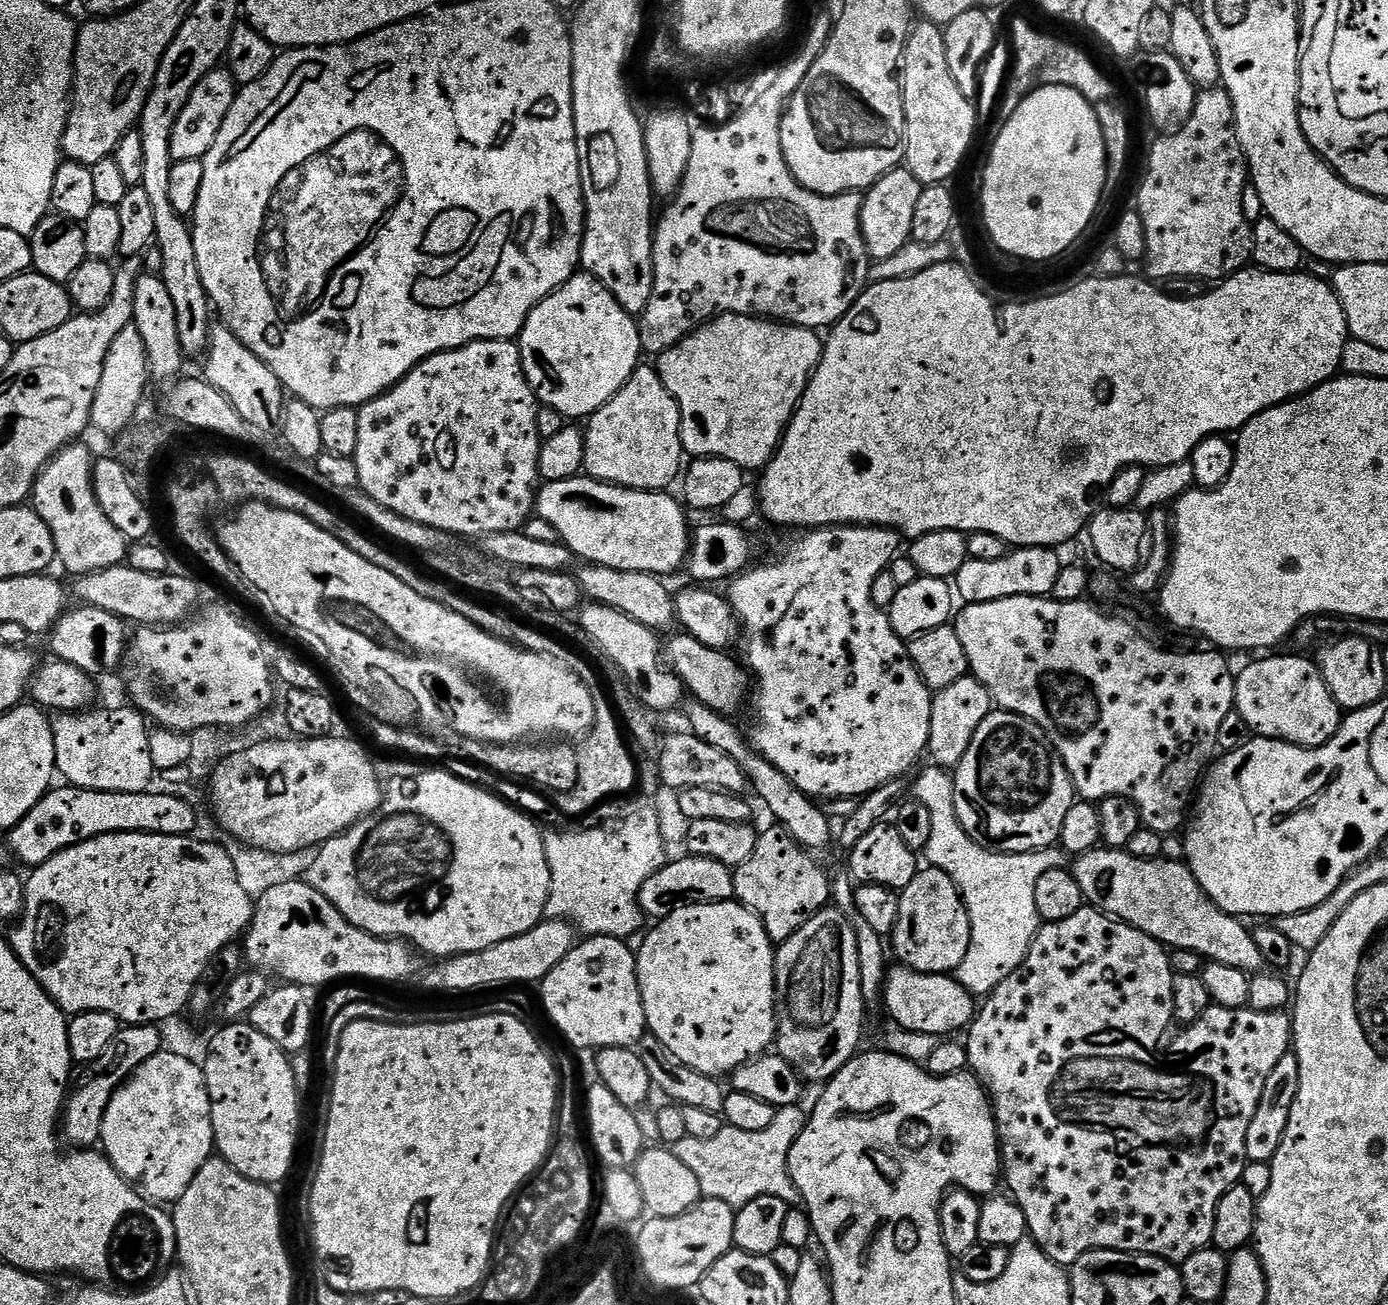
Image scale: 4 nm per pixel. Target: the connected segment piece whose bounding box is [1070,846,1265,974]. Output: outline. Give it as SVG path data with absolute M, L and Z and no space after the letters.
M1101 846L1093 848L1090 852L1079 853L1073 859L1076 861L1070 864L1070 871L1078 886L1082 886L1082 894L1091 907L1106 916L1122 921L1123 924L1142 930L1150 938L1164 945L1165 949L1190 950L1205 961L1222 966L1234 966L1249 974L1259 973L1265 967L1265 962L1262 958L1262 950L1258 950L1258 942L1254 942L1249 925L1244 925L1247 923L1243 919L1223 912L1208 897L1206 890L1202 890L1198 878L1194 878L1187 863L1179 859L1178 861L1168 859L1143 860L1134 858L1127 850Z

